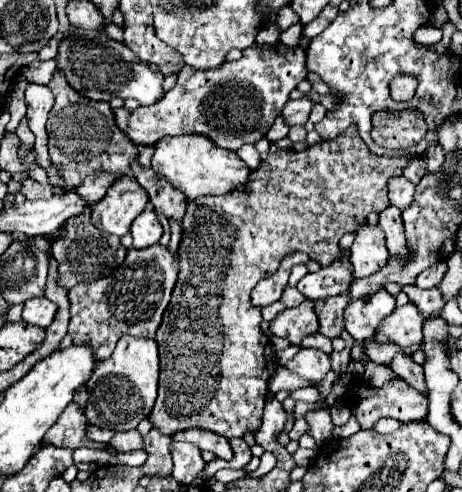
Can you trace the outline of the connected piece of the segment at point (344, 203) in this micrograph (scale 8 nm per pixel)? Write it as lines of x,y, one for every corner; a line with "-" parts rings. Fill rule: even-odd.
350,127
348,131
344,131
338,139
334,141
320,141
304,151
294,151
294,149
278,149
276,151
276,165
268,163
266,159
262,161
262,165
258,169
252,169
250,173
250,179
246,185
238,187
234,193
226,195
226,199
218,199
218,197
198,197
194,201
188,203
188,211
186,211
186,217
184,217
184,229
186,229
186,239
182,239
180,243
180,273
178,273
178,281
176,281
176,287
174,287
174,293
172,293
172,301
164,313
164,319
162,319
162,327
158,329
156,333
156,343
158,343
158,349
160,349
160,387
158,387
158,399
156,399
156,405
150,413
150,421
160,427
160,431
164,435
174,435
178,431
184,431
184,429
190,429
190,427
202,427
202,429
208,429
208,431
214,431
214,433
220,433
222,437
226,439
232,439
232,437
242,437
246,431
256,431
262,423
262,411
264,411
264,403
266,403
266,393
268,393
268,381
270,377
274,375
274,371
278,369
278,357
276,357
276,351
274,347
270,345
268,337
262,333
260,329
260,323
262,323
262,315
260,315
260,309
254,307
250,303
250,293
254,289
254,285
272,275
276,271
276,267
280,265
282,257
286,257
288,253
292,251
302,251
306,253
310,259
318,261
322,267
328,267
330,263
338,261
340,259
340,249
338,249
338,241
340,237
346,233
346,231
354,231
354,227
366,223
366,217
370,213
380,213
384,211
390,203
388,203
388,179
392,177
398,177
402,175
404,167
408,165
410,159
414,159
416,155
406,155
402,159
394,159
394,157
380,157
380,155
374,155
370,153
370,149
366,147
366,143
362,143
360,135
358,135
358,129
356,127
-
198,205
200,207
206,207
210,211
214,211
216,215
222,215
222,221
220,227
216,229
206,229
202,233
202,225
210,223
210,221
198,221
-
222,225
228,225
234,235
232,235
232,243
230,239
220,239
220,229

